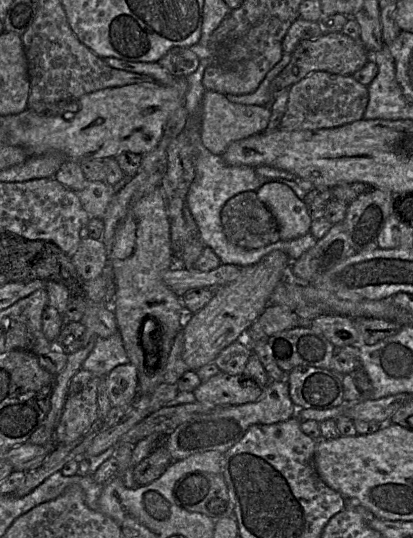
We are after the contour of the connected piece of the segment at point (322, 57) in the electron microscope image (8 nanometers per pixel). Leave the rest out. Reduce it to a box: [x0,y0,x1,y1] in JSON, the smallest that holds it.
[271,32,371,99]

